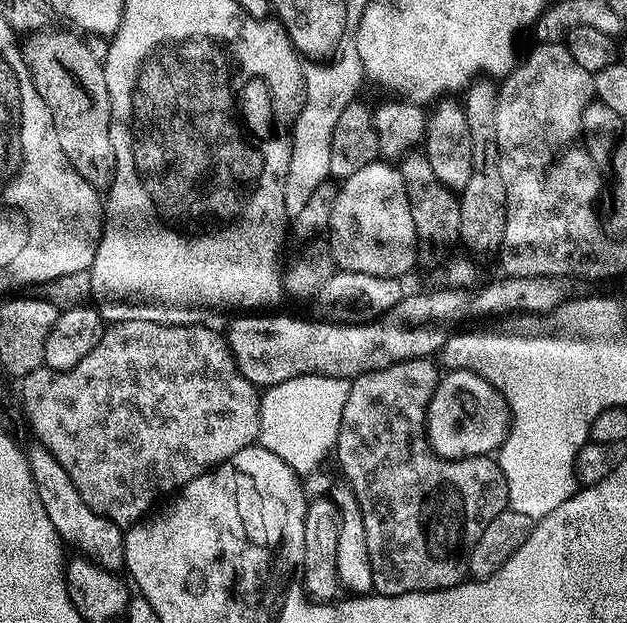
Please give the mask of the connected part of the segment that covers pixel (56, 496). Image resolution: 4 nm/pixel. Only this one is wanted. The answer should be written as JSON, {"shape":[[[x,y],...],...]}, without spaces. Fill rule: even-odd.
{"shape":[[[56,464],[49,466],[30,465],[29,471],[35,480],[35,488],[39,492],[39,500],[43,500],[43,508],[47,508],[47,516],[51,524],[55,524],[55,532],[59,532],[61,541],[66,547],[73,546],[78,555],[98,562],[105,570],[121,572],[125,570],[125,530],[99,512],[87,508],[83,496],[79,496],[79,488],[71,484],[71,476]]]}

